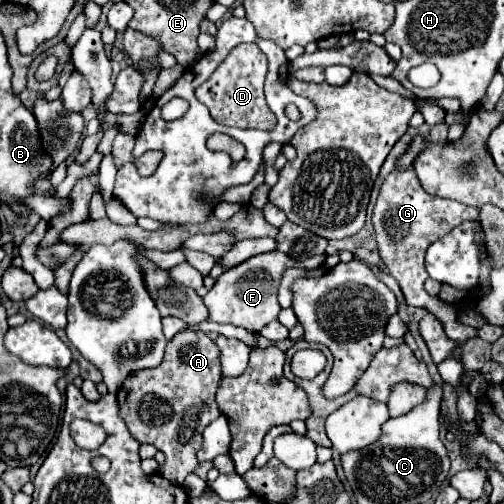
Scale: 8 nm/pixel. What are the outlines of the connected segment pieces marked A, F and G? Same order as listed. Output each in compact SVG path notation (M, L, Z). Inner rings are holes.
M183 329L167 343L163 363L157 369L145 369L131 375L117 393L119 413L125 419L129 433L141 443L155 445L165 455L161 473L177 485L195 471L195 455L203 441L201 433L221 415L215 401L221 379L219 347L215 341L203 331Z
M279 251L255 255L243 263L227 269L215 281L215 285L207 291L207 295L203 297L203 303L209 309L209 319L215 323L229 323L235 327L243 327L251 333L259 333L269 321L277 319L277 313L281 311L279 301L277 301L277 289L279 289L283 271L289 267L317 269L323 263L325 263L325 255L323 257L311 257L311 261L303 261L303 263L297 263L295 259L291 259Z
M411 165L405 169L395 169L387 175L373 209L373 227L375 227L381 259L387 265L389 273L397 279L407 305L423 307L429 313L433 313L443 323L447 337L455 341L467 341L467 337L475 337L477 329L461 323L457 319L457 309L453 309L453 305L443 303L439 297L431 297L423 289L423 283L429 277L425 271L425 251L439 237L447 235L455 225L461 225L463 221L473 221L477 217L479 217L479 209L475 207L467 207L459 201L443 199L437 195L429 195L421 187Z

